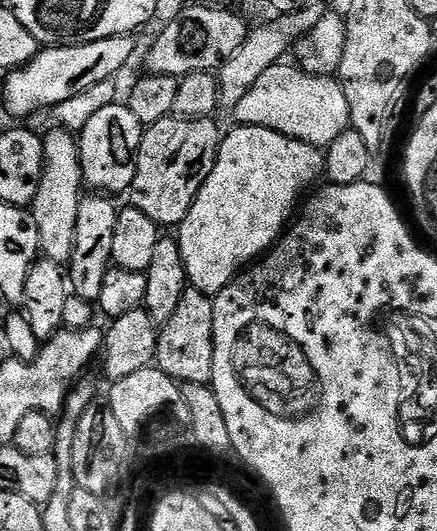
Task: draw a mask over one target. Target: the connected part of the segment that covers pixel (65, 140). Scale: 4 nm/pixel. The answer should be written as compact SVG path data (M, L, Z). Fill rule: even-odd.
M60 125L52 128L48 135L42 136L43 176L37 197L33 197L29 210L33 221L37 221L40 252L48 259L67 265L71 262L77 237L77 205L84 194L85 184L76 132L68 131Z

